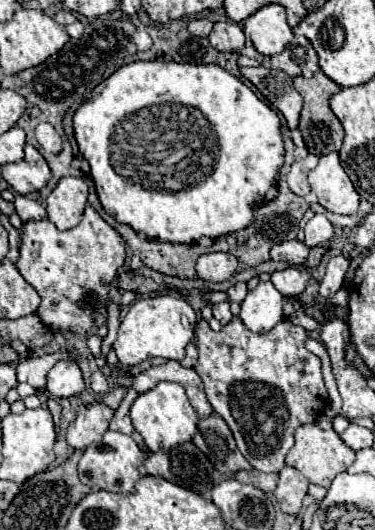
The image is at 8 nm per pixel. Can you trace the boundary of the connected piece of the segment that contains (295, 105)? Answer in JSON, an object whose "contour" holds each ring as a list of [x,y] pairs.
{"contour":[[[240,67],[240,73],[286,117],[290,129],[298,129],[302,97],[294,89],[290,75],[268,67]]]}

